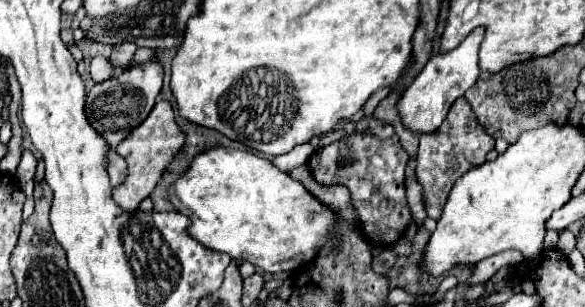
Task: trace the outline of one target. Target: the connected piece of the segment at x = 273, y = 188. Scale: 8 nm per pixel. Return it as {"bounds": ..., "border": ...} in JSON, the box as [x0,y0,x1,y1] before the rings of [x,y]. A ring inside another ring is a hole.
{"bounds":[168,148,338,272],"border":[[[212,148],[194,156],[190,168],[168,188],[168,200],[172,206],[190,218],[188,234],[202,246],[216,252],[224,252],[230,258],[242,258],[262,268],[264,272],[292,272],[302,268],[314,258],[314,248],[322,248],[328,242],[330,230],[338,214],[320,204],[300,182],[280,172],[268,158],[234,148]]]}

